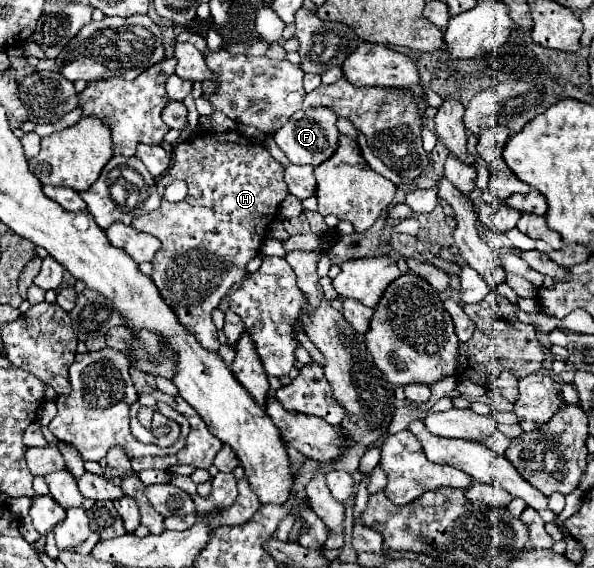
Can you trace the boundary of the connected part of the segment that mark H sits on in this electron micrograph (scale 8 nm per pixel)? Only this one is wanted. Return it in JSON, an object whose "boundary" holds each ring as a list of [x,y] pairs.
{"boundary":[[[209,133],[195,141],[185,141],[175,147],[175,163],[169,167],[165,175],[157,179],[157,193],[163,195],[165,187],[175,181],[183,179],[189,187],[187,197],[179,203],[161,201],[161,207],[149,215],[137,217],[131,227],[149,235],[155,235],[161,241],[161,249],[155,253],[151,279],[159,289],[163,301],[173,309],[179,323],[197,337],[199,345],[209,351],[219,349],[217,329],[211,321],[213,309],[219,301],[231,291],[235,283],[239,283],[247,275],[247,263],[259,255],[259,247],[267,237],[267,227],[277,217],[279,203],[287,197],[287,185],[283,181],[283,167],[269,155],[269,151],[261,143],[235,143],[229,141],[227,135]]]}

